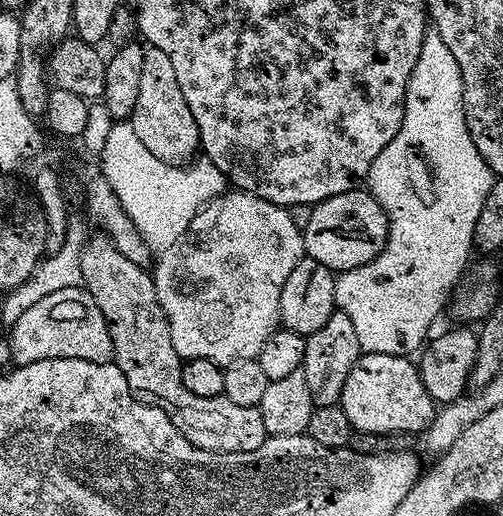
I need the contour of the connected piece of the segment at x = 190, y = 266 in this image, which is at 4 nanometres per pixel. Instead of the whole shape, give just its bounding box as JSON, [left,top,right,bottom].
[152,192,304,368]

